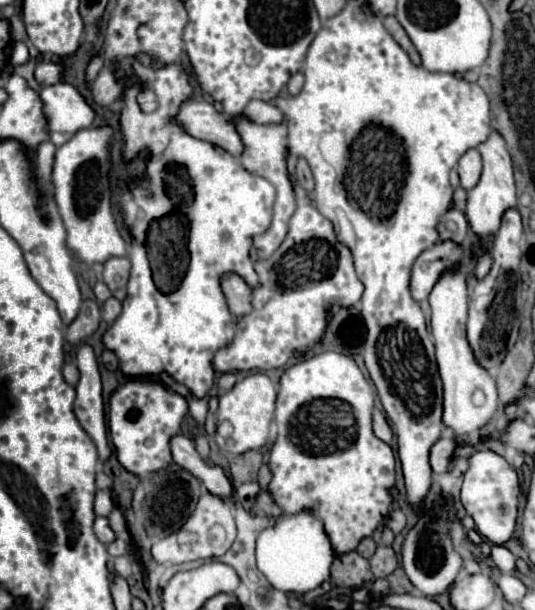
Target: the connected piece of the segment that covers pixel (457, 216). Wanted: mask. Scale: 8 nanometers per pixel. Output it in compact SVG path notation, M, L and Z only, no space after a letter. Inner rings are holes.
M451 209L449 213L445 213L445 215L441 217L437 229L439 229L441 241L453 239L453 241L461 243L461 241L465 241L467 233L469 233L469 223L467 223L467 219L465 219L463 213Z

